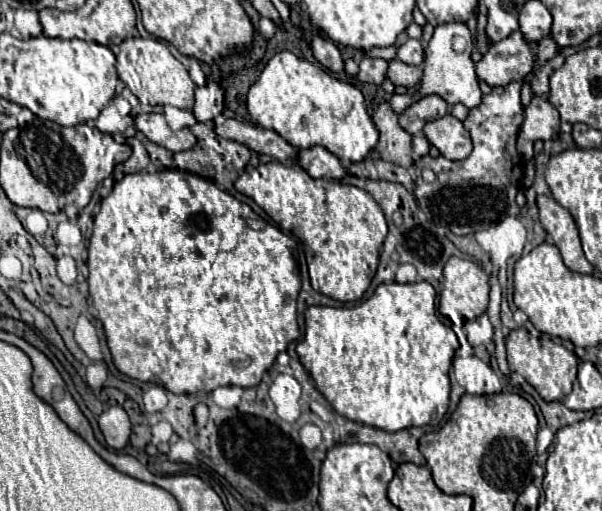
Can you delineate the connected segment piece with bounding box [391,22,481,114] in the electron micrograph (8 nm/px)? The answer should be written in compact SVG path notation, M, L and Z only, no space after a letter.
M451 22L451 24L437 26L435 32L433 32L433 38L429 40L429 44L425 48L425 62L423 62L425 72L423 72L423 78L421 78L421 84L419 84L417 92L413 96L393 94L391 96L391 108L393 108L393 112L401 114L411 104L415 104L417 100L421 100L421 98L425 98L429 94L441 96L449 106L461 102L467 108L475 108L481 102L481 90L479 90L479 78L475 74L475 64L471 60L473 48L475 48L473 34L469 32L467 24Z

